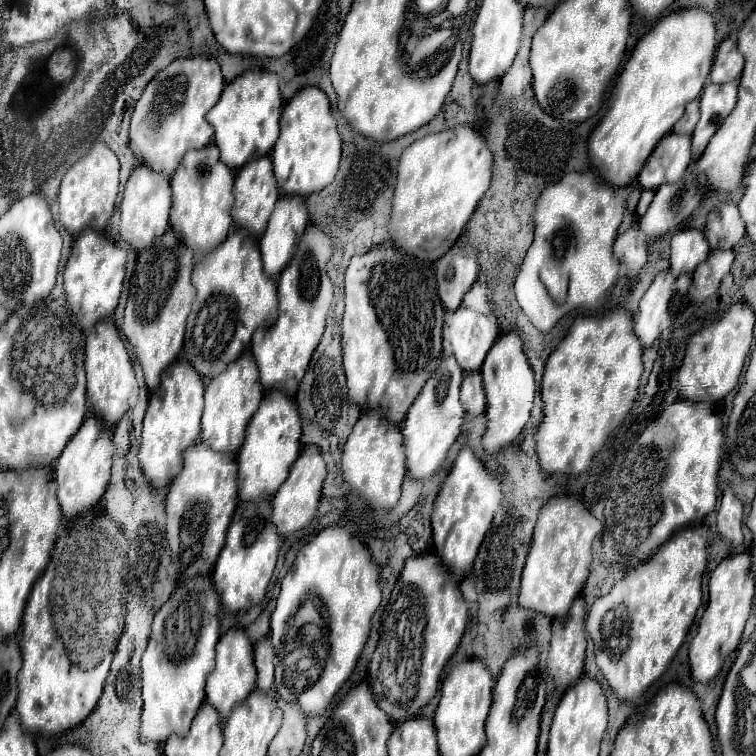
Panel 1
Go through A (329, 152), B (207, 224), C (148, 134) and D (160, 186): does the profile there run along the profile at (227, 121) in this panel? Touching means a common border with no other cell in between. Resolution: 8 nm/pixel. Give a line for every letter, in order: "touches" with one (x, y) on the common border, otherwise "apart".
A: touches (279, 129)
B: touches (222, 158)
C: touches (209, 110)
D: apart

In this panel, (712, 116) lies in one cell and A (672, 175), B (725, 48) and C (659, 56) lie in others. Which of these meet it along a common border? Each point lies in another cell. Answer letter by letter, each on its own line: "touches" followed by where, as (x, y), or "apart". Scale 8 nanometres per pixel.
A: touches (690, 147)
B: touches (723, 83)
C: touches (702, 89)

